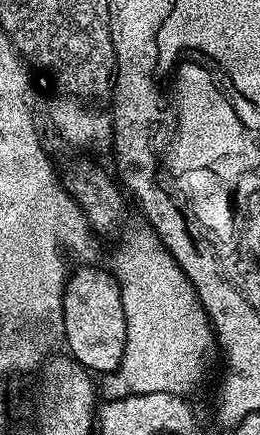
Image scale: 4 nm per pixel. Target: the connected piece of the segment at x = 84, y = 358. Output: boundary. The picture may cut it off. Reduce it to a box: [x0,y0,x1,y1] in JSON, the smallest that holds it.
[63,268,128,374]

